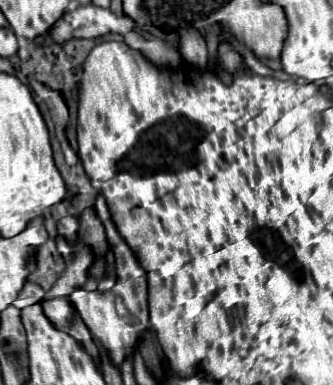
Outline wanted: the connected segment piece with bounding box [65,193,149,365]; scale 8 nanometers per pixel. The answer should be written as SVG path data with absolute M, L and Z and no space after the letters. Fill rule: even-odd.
M99 193L97 201L95 201L95 211L99 215L99 219L105 225L107 241L111 245L115 257L115 269L117 273L117 285L113 287L113 291L87 291L83 287L75 289L73 293L69 293L65 299L75 307L75 311L79 313L79 317L83 319L83 323L87 325L87 329L91 331L91 335L111 353L111 359L115 365L121 365L123 359L127 355L131 355L133 345L137 343L137 337L149 327L149 307L147 307L147 273L143 269L141 275L141 267L139 261L135 259L135 255L131 253L131 249L127 247L127 243L121 239L121 235L115 229L115 223L107 211L105 199ZM123 297L123 303L127 307L127 315L121 317L115 311L115 299Z

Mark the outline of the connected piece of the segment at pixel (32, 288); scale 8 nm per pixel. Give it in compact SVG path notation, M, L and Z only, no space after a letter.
M25 283L25 287L21 289L21 293L19 293L19 297L13 301L13 307L17 307L17 309L25 309L25 307L29 307L29 305L35 305L35 303L41 303L43 301L43 297L45 297L45 291L39 287L39 285L35 285L35 283Z

